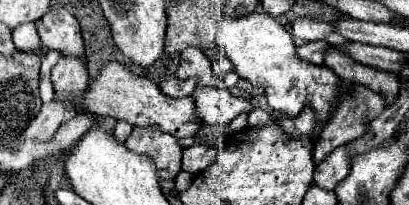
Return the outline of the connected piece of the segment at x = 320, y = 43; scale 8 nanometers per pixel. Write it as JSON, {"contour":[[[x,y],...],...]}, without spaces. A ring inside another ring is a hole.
{"contour":[[[317,40],[317,42],[307,42],[299,46],[297,54],[301,54],[303,60],[311,60],[313,64],[323,64],[323,56],[327,50],[329,50],[329,44],[325,40]]]}

